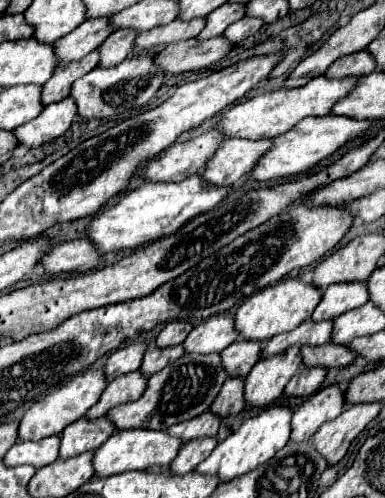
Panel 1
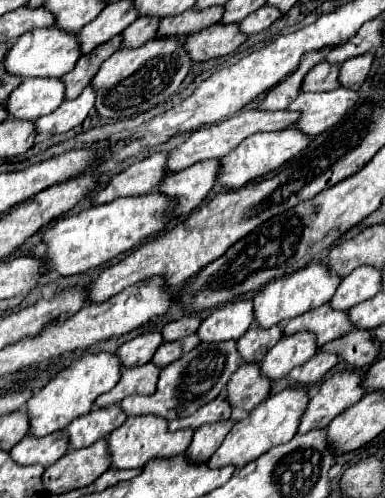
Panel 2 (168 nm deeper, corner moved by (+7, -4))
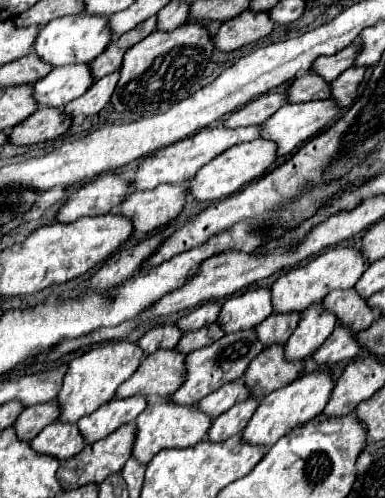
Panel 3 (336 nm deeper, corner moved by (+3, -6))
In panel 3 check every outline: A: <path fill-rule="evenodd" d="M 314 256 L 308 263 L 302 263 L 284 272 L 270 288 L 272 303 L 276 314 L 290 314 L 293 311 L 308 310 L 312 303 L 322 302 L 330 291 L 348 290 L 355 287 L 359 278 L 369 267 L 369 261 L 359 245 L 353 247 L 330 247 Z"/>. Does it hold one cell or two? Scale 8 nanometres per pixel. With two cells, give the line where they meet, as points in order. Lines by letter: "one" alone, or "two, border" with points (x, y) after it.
A: one

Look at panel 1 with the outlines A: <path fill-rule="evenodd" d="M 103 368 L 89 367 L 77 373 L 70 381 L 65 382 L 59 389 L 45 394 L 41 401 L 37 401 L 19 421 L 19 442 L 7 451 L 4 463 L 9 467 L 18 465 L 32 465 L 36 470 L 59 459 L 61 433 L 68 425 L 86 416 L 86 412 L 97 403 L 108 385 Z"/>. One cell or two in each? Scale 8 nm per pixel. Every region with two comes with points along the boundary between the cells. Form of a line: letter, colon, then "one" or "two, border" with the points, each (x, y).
A: two, border (58, 435), (52, 434), (35, 441), (19, 441)

